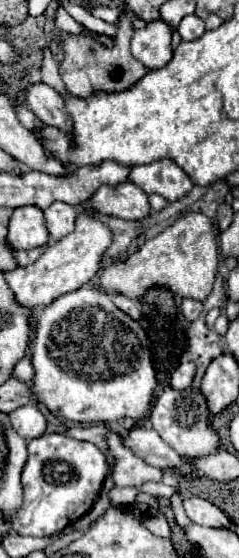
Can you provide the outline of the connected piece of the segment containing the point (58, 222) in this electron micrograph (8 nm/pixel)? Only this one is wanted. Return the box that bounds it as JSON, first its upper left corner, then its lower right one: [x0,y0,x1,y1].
[43,204,77,240]

